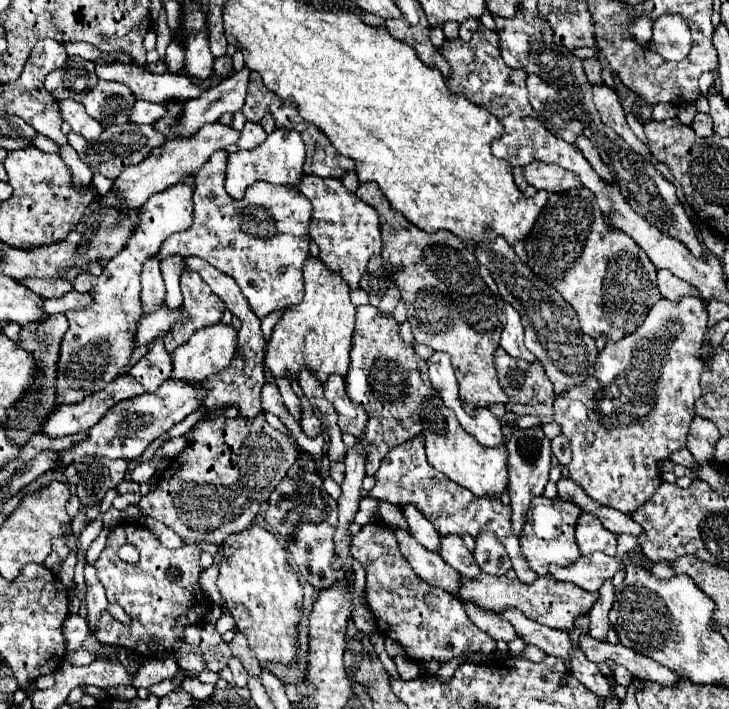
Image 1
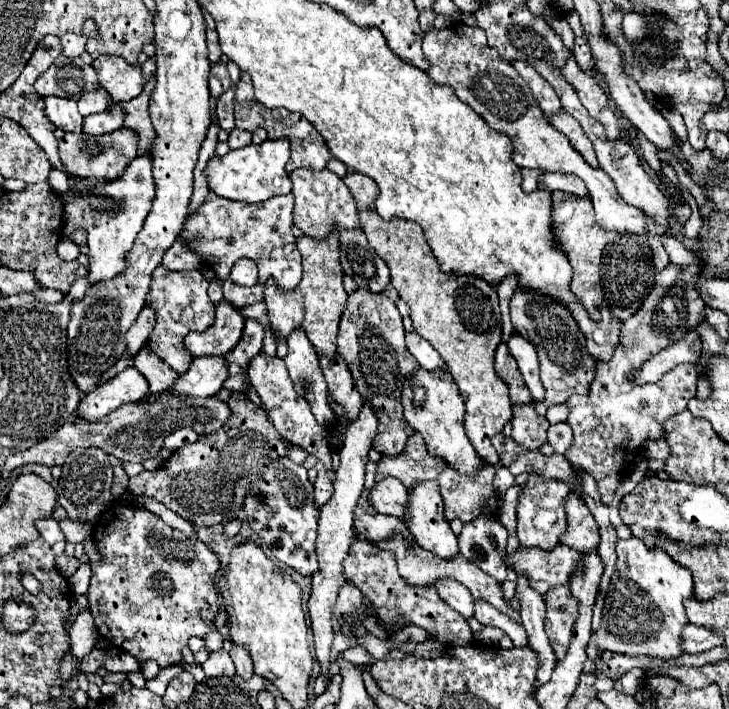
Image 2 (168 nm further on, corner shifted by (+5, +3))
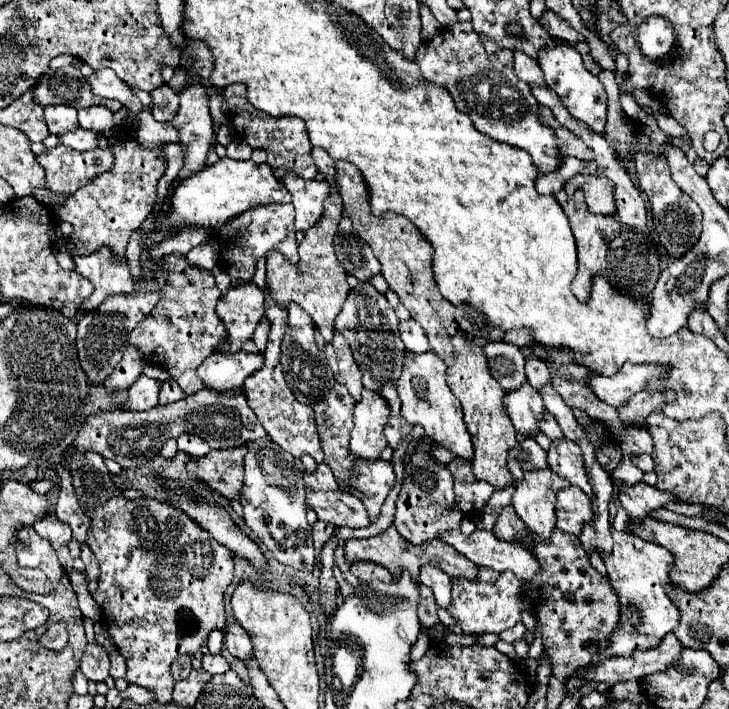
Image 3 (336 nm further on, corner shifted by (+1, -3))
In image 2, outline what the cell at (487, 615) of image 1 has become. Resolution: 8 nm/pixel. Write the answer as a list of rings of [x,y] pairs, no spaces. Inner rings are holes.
[[[438,580],[436,590],[440,598],[450,604],[456,612],[460,612],[464,618],[474,616],[474,596],[468,592],[468,588],[460,586],[456,580]]]

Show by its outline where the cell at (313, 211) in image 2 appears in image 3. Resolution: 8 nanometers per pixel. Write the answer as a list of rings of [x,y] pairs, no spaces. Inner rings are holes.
[[[286,174],[282,184],[292,194],[292,204],[296,208],[296,230],[306,232],[322,218],[322,204],[330,188],[324,180],[302,180],[294,174]]]

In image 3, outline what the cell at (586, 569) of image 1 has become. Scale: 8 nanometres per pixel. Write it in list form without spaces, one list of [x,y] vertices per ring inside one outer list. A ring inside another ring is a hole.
[[[450,530],[448,534],[440,534],[438,540],[450,544],[458,554],[478,566],[488,566],[498,572],[510,570],[524,580],[530,580],[540,570],[540,564],[530,550],[520,544],[500,542],[488,530],[474,530],[470,536],[464,536],[460,530]]]

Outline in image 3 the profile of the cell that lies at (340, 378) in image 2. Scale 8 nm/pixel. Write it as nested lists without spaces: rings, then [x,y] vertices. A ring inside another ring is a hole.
[[[334,332],[334,338],[332,342],[326,342],[324,346],[325,356],[327,363],[334,372],[334,378],[336,382],[344,384],[350,394],[360,400],[360,392],[362,392],[362,374],[360,374],[360,368],[356,366],[356,360],[352,358],[352,350],[348,346],[348,340]]]

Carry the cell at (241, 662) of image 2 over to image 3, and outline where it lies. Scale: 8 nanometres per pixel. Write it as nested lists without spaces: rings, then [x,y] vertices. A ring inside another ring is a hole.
[[[234,618],[226,620],[226,638],[224,638],[226,650],[236,656],[238,660],[246,662],[252,656],[252,642],[250,636],[234,622]]]

